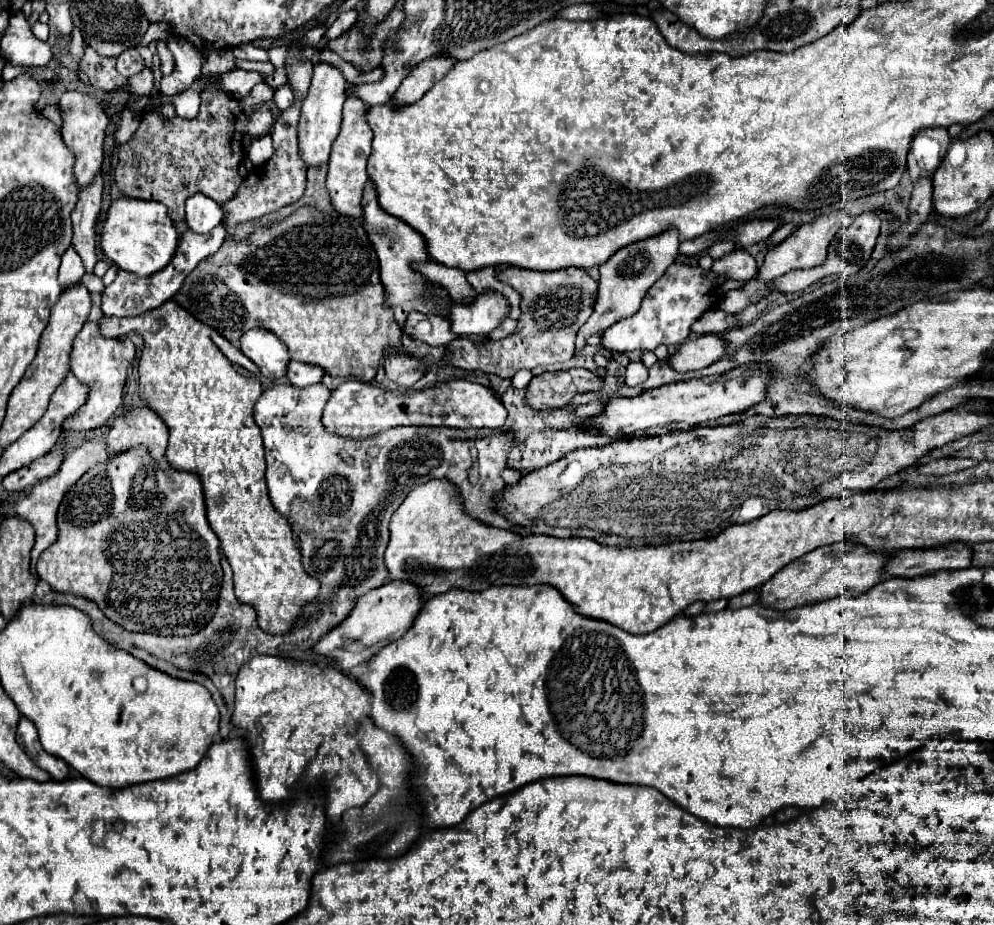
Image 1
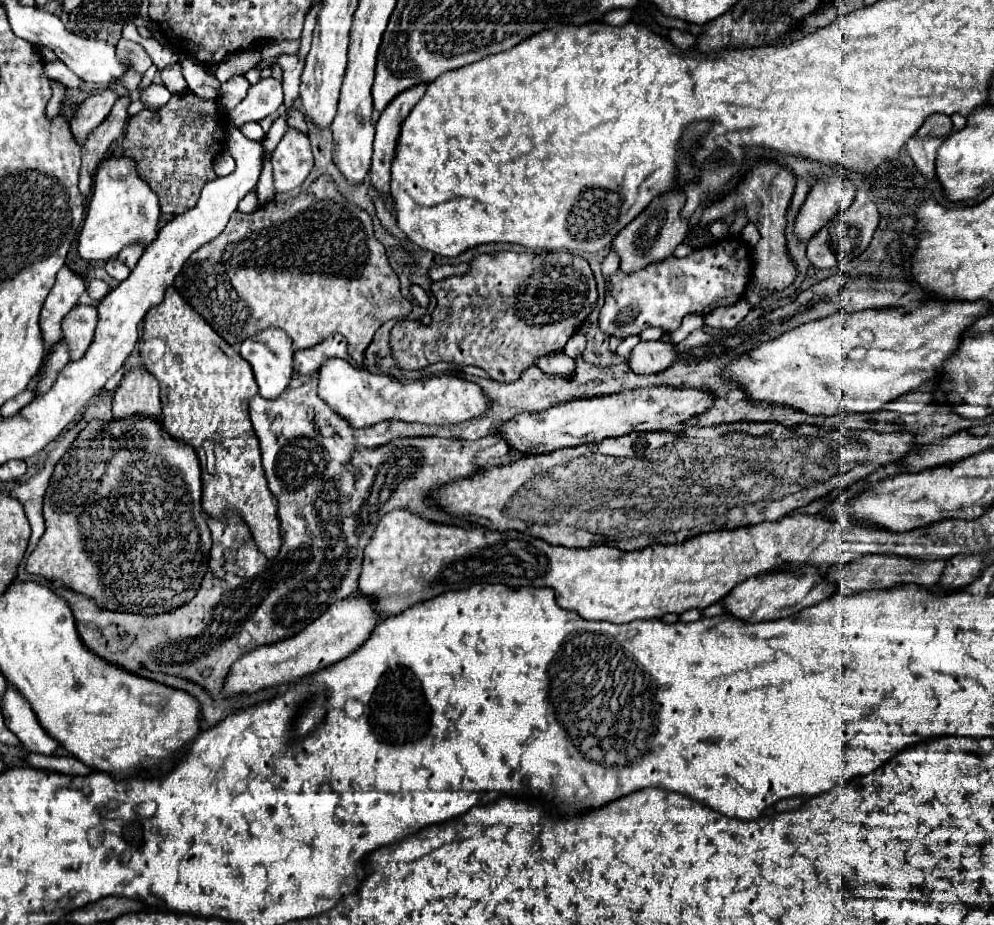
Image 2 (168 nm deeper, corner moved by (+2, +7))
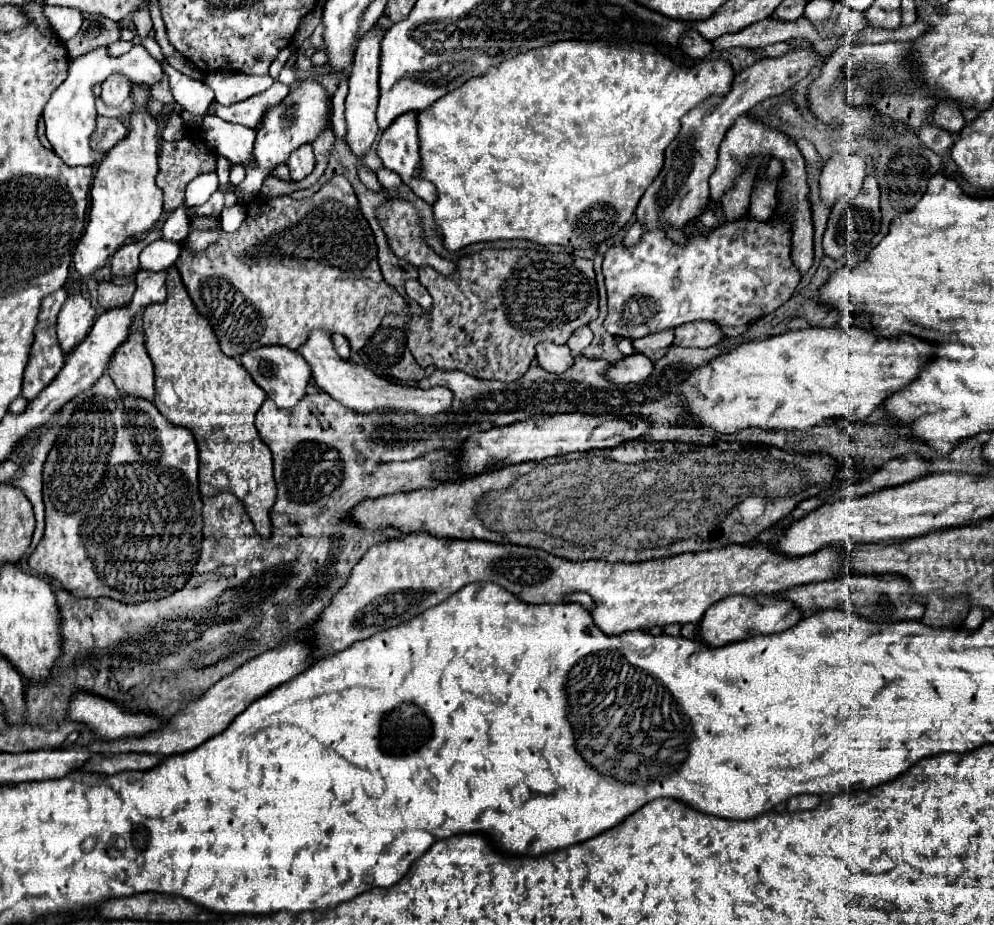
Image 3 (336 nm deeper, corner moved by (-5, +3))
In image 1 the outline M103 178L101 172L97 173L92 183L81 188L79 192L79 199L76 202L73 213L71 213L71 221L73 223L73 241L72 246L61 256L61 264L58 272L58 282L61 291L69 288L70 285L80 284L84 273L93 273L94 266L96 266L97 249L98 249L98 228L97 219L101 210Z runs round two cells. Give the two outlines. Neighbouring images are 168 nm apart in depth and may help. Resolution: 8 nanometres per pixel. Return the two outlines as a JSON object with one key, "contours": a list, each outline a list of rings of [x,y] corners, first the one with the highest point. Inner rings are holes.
{"contours":[[[[97,173],[92,183],[81,188],[71,221],[73,223],[72,246],[82,260],[86,273],[93,273],[98,249],[97,219],[101,210],[103,178]]],[[[69,247],[64,256],[61,256],[61,264],[58,272],[58,282],[61,291],[69,288],[70,285],[80,284],[82,276],[86,273],[85,267],[74,247]]]]}

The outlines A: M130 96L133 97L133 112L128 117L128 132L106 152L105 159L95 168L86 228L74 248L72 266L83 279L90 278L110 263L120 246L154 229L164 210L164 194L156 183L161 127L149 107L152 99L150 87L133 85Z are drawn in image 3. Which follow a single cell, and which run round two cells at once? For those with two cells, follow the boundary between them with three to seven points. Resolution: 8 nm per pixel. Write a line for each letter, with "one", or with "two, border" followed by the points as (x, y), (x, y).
A: one

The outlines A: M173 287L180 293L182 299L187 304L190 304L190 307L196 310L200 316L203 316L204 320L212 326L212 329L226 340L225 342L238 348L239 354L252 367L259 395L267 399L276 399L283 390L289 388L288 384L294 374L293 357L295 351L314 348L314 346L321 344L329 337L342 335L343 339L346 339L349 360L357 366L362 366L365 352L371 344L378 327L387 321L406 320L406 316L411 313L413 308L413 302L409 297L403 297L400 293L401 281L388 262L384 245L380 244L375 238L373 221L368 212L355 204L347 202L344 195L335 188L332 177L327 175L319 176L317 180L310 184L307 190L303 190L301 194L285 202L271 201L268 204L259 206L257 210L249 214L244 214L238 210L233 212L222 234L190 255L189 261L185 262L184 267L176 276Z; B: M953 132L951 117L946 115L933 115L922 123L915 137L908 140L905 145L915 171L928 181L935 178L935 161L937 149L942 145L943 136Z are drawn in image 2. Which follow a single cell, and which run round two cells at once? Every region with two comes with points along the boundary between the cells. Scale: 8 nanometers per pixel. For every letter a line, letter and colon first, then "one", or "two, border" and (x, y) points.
A: two, border (238, 347), (257, 331), (274, 326), (279, 327), (291, 339), (294, 351)
B: two, border (915, 137), (933, 136), (941, 139)

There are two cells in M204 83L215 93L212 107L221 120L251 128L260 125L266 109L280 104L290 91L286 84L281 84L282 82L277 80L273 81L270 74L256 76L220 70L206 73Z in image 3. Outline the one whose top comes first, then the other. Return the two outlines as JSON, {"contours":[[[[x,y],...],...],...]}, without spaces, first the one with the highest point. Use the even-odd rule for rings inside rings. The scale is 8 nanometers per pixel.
{"contours":[[[[224,70],[206,73],[204,83],[215,93],[214,101],[230,106],[269,89],[273,84],[270,74],[247,75]]],[[[276,80],[264,92],[230,106],[222,106],[219,102],[213,101],[212,107],[221,120],[255,128],[260,125],[266,109],[280,104],[289,94],[289,86],[281,83]]]]}

